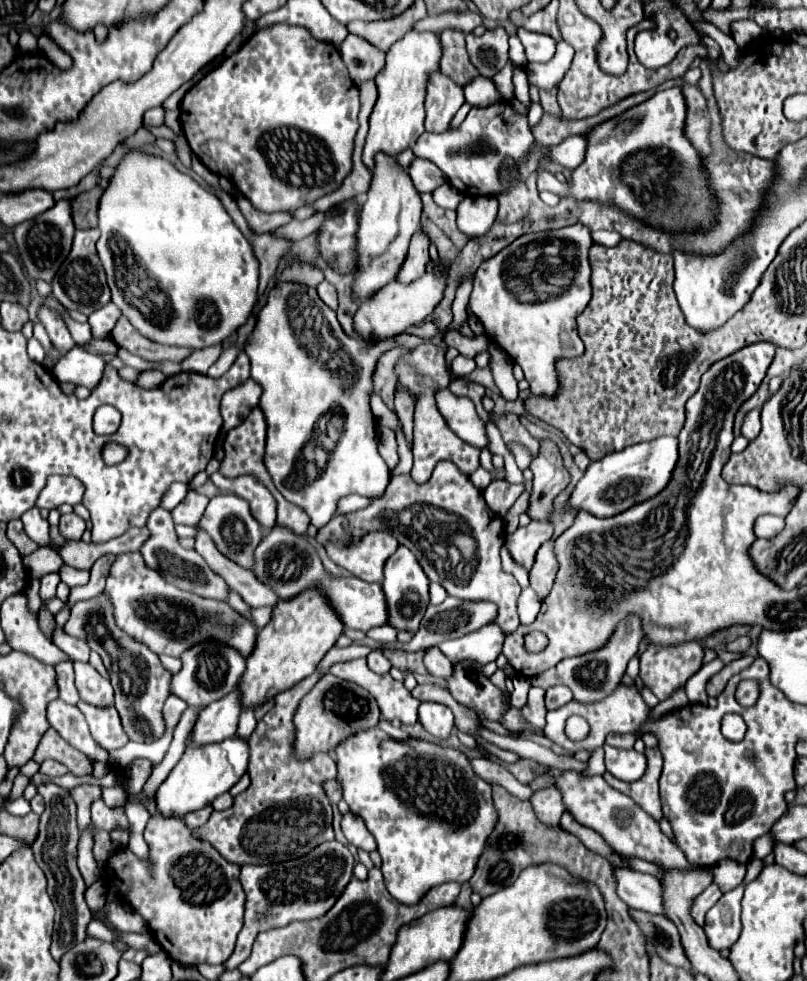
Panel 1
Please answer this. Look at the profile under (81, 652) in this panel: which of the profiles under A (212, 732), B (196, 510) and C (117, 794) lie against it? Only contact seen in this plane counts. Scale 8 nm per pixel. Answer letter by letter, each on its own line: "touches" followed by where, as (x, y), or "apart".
A: apart
B: apart
C: apart

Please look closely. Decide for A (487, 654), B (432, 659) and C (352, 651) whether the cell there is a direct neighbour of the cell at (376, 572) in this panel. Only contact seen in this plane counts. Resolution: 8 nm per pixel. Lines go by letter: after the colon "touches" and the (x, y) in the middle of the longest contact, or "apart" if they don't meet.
A: apart
B: apart
C: apart

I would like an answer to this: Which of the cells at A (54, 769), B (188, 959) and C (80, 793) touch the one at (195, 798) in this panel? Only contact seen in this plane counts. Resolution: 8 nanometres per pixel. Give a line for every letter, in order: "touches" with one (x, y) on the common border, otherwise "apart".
A: apart
B: touches (169, 819)
C: apart

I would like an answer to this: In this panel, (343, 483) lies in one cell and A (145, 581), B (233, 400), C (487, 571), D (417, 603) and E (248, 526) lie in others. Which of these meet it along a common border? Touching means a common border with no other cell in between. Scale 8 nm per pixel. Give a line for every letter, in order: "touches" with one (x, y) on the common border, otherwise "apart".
A: apart
B: touches (260, 385)
C: touches (384, 490)
D: apart
E: apart

